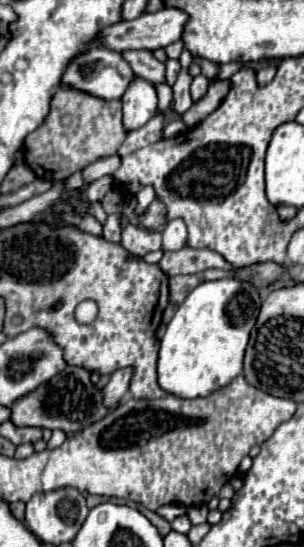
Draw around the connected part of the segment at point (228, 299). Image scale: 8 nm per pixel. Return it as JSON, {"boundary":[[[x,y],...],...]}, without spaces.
{"boundary":[[[222,278],[200,282],[186,300],[178,306],[174,318],[170,320],[162,340],[160,340],[160,356],[158,356],[158,384],[168,394],[176,394],[180,398],[194,398],[194,396],[210,396],[214,388],[224,388],[242,374],[242,360],[244,350],[250,338],[250,332],[256,324],[260,312],[260,294],[254,284],[238,278]]]}

